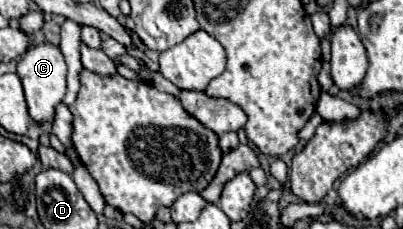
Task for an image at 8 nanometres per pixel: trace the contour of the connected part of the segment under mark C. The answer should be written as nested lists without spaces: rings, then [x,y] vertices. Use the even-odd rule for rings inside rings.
[[[42,42],[42,44],[30,46],[26,50],[26,54],[20,58],[20,62],[16,66],[16,74],[22,80],[29,115],[34,120],[50,122],[54,116],[54,108],[62,102],[64,92],[66,92],[66,62],[64,62],[60,48],[54,46],[52,42]]]

